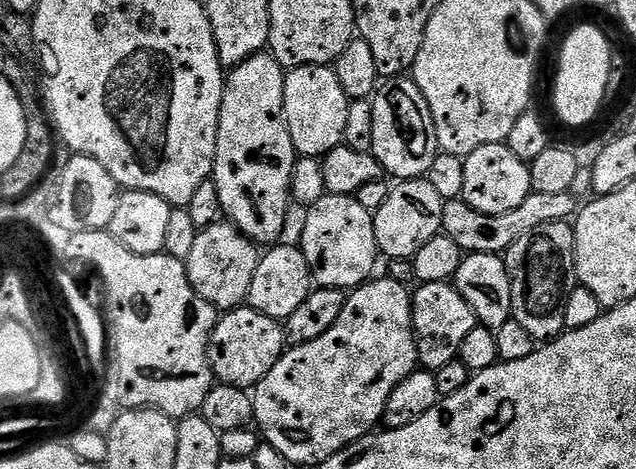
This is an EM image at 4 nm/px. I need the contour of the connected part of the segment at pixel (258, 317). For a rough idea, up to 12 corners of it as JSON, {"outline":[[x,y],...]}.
{"outline":[[242,306],[209,339],[220,383],[252,390],[286,350],[282,321]]}

